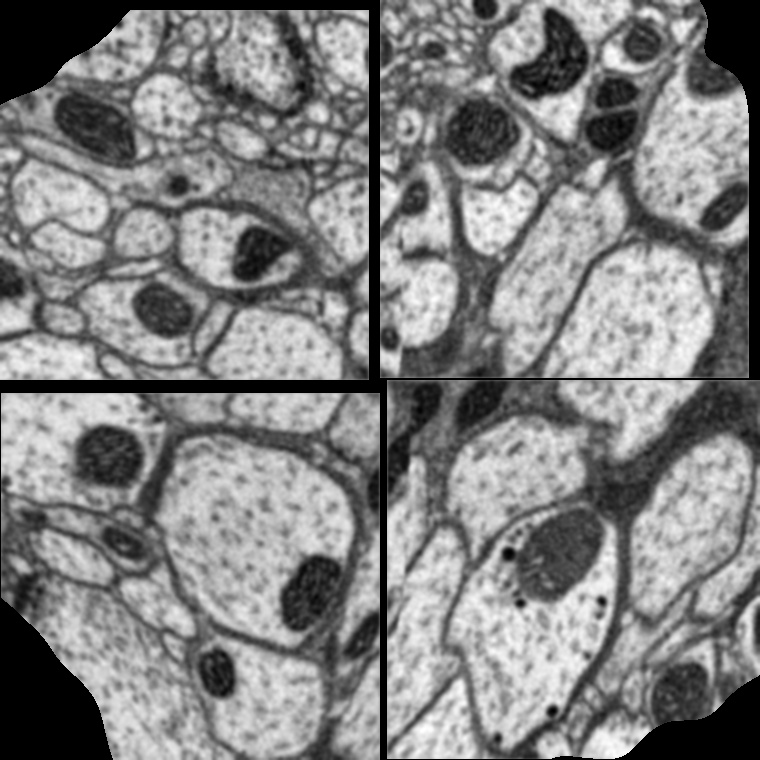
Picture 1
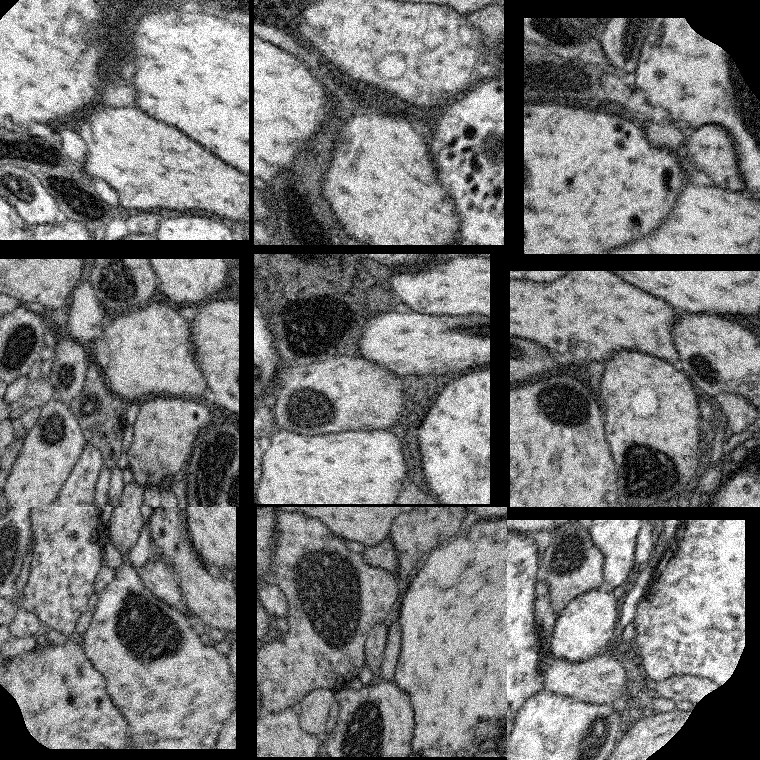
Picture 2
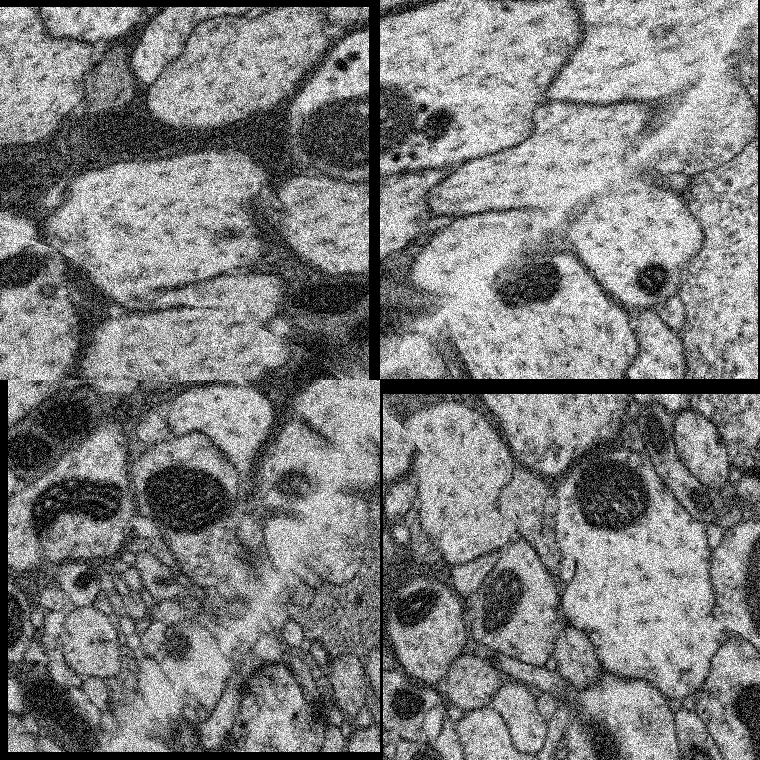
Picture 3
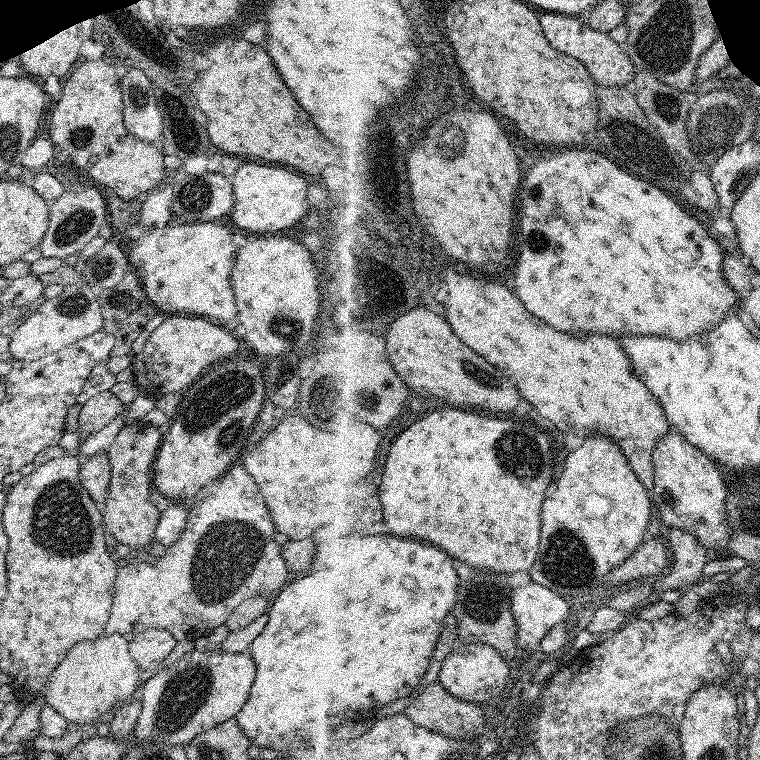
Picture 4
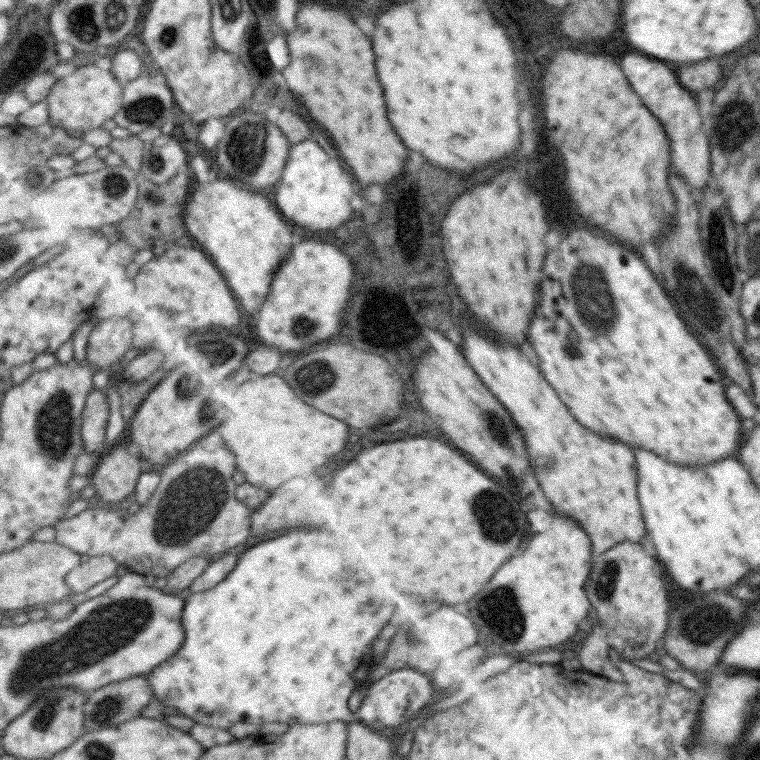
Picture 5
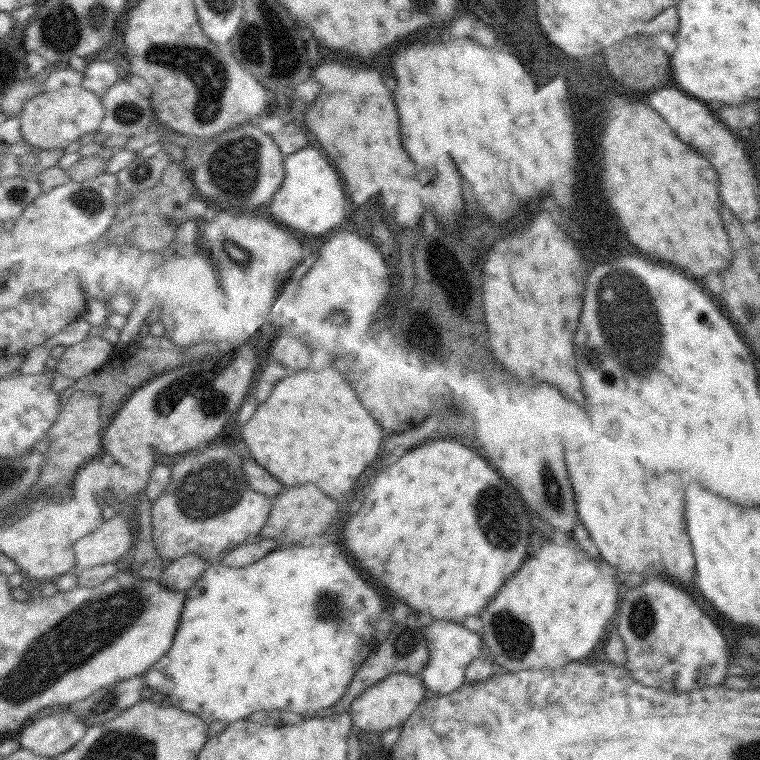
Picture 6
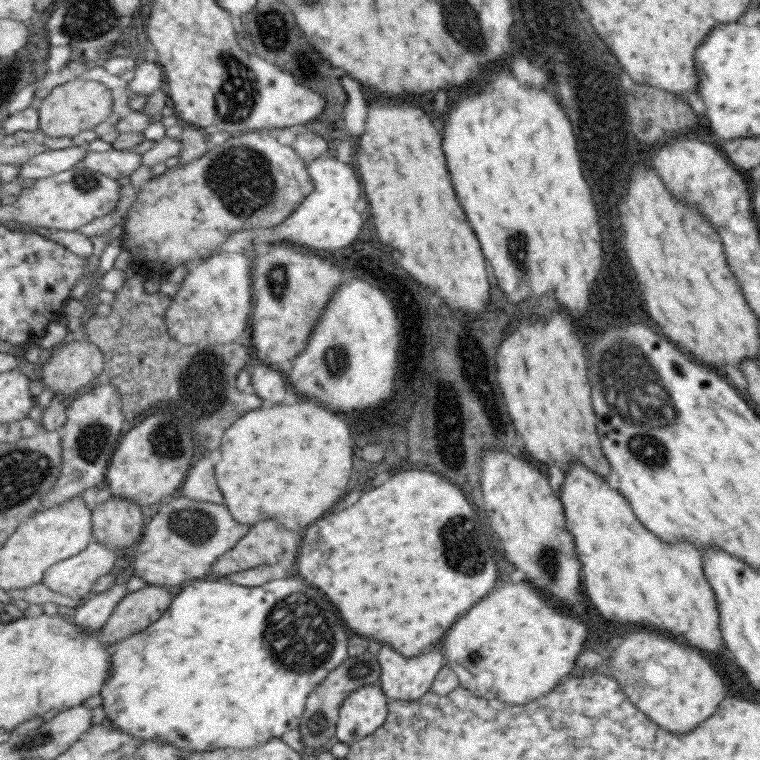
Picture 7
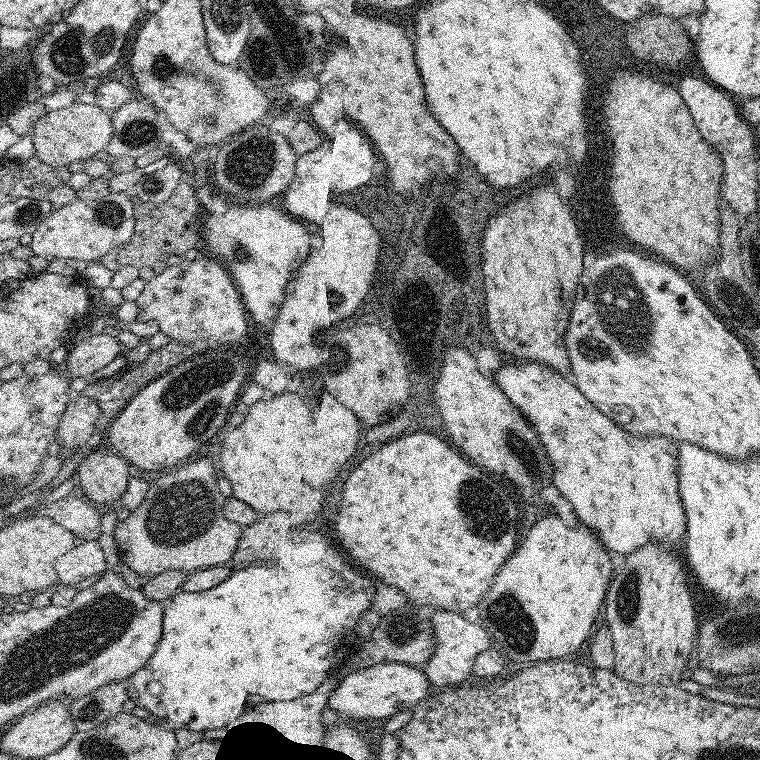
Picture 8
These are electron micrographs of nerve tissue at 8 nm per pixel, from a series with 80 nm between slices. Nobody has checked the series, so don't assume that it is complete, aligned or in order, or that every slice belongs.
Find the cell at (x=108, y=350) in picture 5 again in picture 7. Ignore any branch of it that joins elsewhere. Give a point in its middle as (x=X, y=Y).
(x=69, y=372)

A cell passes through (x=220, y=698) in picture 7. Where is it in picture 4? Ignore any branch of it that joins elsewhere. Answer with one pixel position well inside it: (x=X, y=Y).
(x=345, y=634)

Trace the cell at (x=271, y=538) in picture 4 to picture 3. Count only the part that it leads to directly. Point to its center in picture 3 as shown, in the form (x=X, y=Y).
(x=515, y=607)

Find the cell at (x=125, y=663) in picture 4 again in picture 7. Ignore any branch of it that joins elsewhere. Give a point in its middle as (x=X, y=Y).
(x=49, y=537)

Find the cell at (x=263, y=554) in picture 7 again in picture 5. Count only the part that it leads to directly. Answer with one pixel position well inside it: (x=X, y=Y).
(x=296, y=503)

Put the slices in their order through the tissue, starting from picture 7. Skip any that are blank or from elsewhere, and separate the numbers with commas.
7, 3, 1, 6, 8, 5, 2, 4

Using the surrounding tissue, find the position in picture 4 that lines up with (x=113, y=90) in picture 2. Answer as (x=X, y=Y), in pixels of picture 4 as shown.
(x=262, y=37)

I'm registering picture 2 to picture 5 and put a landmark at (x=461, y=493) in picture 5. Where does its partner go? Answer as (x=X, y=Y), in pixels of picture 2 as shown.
(x=531, y=422)

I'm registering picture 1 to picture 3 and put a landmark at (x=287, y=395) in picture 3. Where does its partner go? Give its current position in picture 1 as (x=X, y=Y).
(x=461, y=276)

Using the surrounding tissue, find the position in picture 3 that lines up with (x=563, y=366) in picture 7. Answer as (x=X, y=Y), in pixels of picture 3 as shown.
(x=343, y=199)

